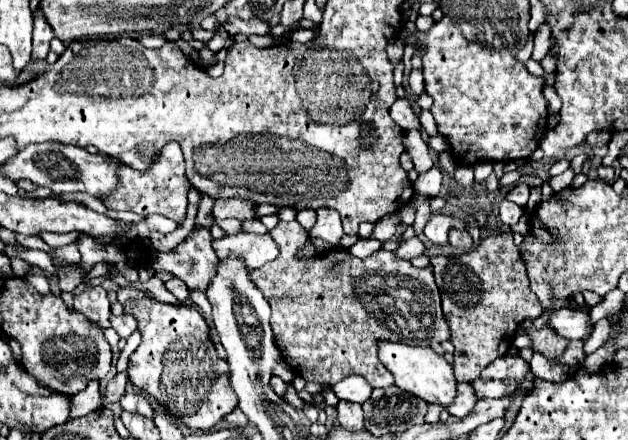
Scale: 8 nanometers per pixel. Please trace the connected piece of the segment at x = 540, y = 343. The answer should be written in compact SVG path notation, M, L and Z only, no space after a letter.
M526 320L524 326L526 326L526 332L532 336L532 348L542 352L546 358L556 358L566 350L568 338L562 338L550 326L542 326L540 330L532 330L532 320Z

